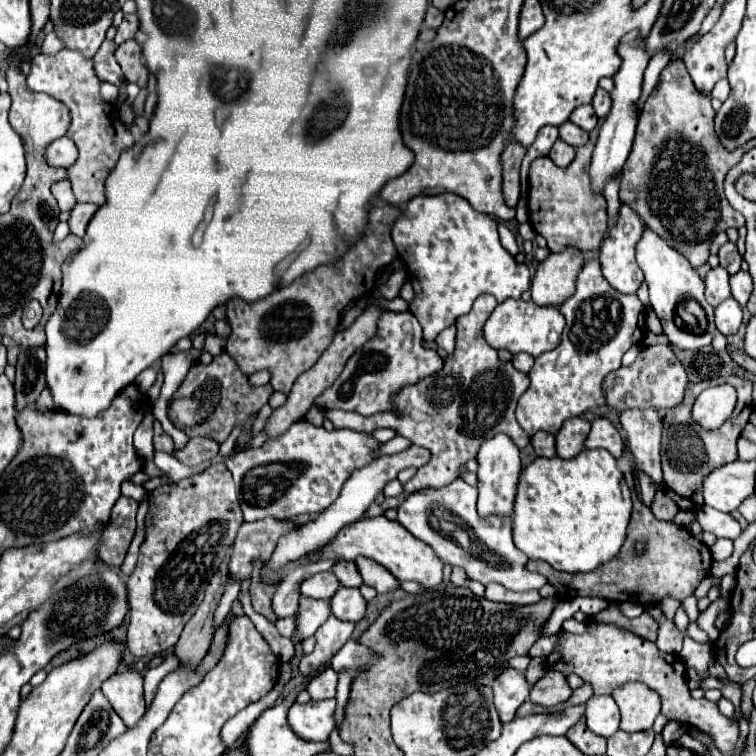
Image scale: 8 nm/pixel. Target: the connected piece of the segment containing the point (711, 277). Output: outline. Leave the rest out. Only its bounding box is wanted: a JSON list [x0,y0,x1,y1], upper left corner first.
[704,266,730,306]

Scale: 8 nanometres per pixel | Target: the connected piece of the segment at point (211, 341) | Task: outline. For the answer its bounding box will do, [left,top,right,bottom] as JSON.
[204,334,226,354]

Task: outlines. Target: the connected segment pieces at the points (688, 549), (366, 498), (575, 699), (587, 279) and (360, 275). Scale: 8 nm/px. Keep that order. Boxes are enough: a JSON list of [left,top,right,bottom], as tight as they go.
[[526,468,706,606],[268,446,430,570],[560,682,592,708],[516,260,652,436],[226,204,402,394]]

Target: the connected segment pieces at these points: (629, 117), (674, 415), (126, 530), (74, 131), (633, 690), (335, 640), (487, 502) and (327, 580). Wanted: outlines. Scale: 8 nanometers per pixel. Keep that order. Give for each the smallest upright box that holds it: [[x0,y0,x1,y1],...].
[[590,32,648,192],[662,376,754,510],[98,496,139,566],[28,50,134,206],[612,684,660,732],[298,616,355,677],[478,434,522,520],[300,572,340,600]]

